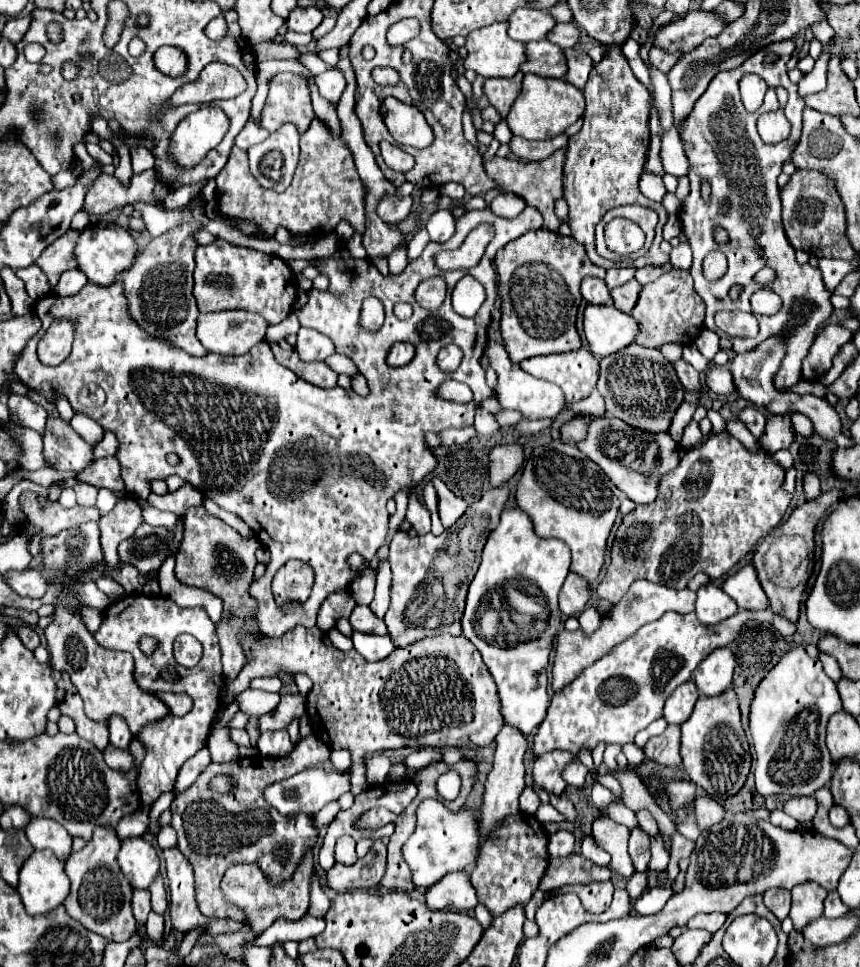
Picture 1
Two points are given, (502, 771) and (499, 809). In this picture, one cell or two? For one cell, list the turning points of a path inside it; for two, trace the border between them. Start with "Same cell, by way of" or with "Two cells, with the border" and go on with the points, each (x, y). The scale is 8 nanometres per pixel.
Same cell, by way of (503, 790)

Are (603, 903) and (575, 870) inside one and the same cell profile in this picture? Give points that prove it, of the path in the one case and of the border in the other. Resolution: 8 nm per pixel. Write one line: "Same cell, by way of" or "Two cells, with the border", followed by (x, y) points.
Two cells, with the border (575, 886), (578, 884), (589, 884), (593, 881), (613, 880)

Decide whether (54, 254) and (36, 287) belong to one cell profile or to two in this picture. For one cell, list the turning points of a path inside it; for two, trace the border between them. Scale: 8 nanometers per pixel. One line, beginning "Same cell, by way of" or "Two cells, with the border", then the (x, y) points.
Two cells, with the border (35, 264), (37, 264), (43, 270), (43, 273), (45, 273), (45, 275), (47, 276), (50, 285), (50, 290), (52, 292)

